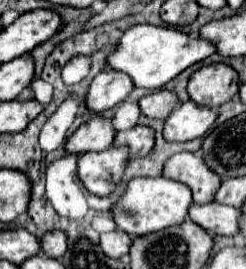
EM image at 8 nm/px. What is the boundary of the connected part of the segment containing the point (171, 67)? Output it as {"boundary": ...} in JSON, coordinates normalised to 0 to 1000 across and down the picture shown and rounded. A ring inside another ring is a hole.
{"boundary":[[[541,93],[500,123],[459,197],[435,212],[435,249],[467,264],[500,264],[533,286],[549,323],[581,331],[654,331],[671,309],[711,294],[736,264],[776,249],[801,227],[866,204],[874,182],[850,152],[817,152],[809,138],[768,138],[703,100],[622,100],[622,93]]]}

